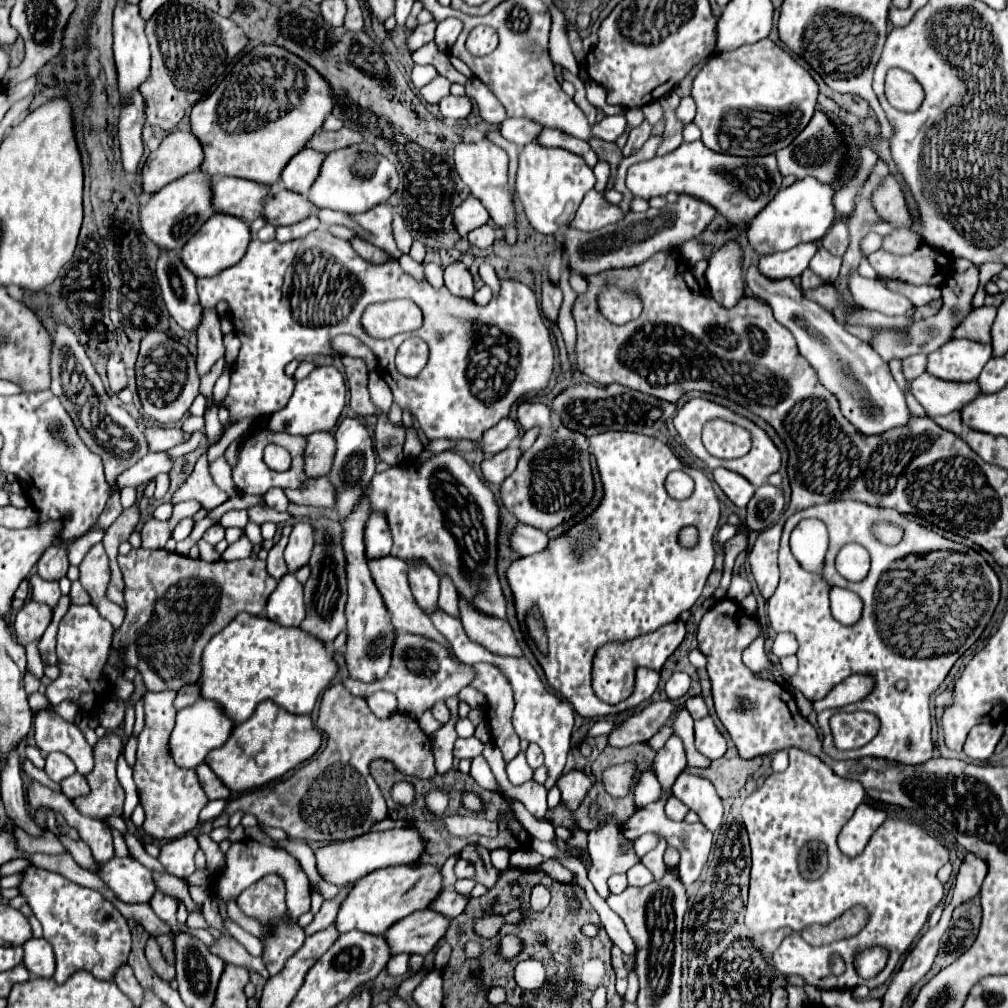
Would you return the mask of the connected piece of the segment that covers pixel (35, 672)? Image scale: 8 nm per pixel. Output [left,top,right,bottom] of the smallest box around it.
[25,639,44,680]

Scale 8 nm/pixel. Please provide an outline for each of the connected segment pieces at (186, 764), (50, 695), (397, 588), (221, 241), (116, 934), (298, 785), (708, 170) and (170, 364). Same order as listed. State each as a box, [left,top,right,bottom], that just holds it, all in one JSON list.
[[170,698,236,768],[46,603,114,714],[368,554,456,660],[180,212,250,276],[20,866,130,984],[228,682,436,842],[626,140,782,224],[136,330,200,424]]

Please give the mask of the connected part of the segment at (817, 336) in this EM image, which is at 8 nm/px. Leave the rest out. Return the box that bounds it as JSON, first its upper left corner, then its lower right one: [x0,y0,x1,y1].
[746,266,910,436]

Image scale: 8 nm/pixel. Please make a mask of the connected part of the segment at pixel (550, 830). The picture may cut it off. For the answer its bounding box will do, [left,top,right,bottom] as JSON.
[508,800,554,842]

